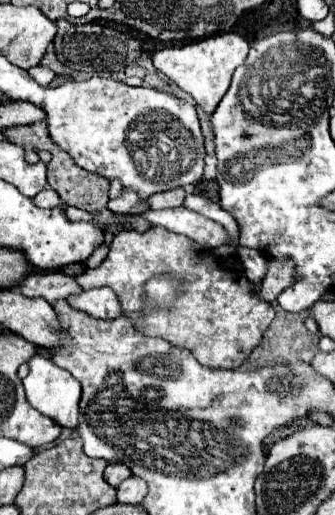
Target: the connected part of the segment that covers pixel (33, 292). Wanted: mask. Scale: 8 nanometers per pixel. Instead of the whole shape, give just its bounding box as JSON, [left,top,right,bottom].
[19,272,83,306]

